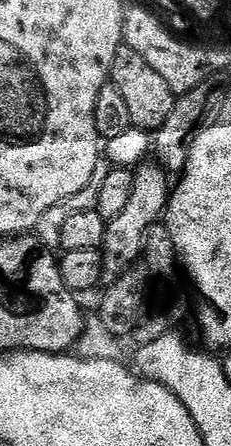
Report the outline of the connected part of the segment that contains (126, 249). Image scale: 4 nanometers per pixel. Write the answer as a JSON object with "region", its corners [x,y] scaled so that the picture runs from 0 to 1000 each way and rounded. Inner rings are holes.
{"region":[[[610,368],[580,381],[580,433],[528,473],[528,484],[468,491],[459,529],[450,531],[450,621],[481,628],[567,605],[610,585],[623,545],[641,540],[641,522],[658,507],[680,504],[714,487],[736,442],[732,392],[688,368]]]}

